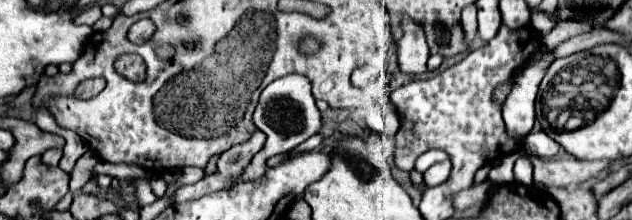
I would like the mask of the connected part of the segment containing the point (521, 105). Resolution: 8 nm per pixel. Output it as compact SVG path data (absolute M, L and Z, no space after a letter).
M544 55L534 67L528 67L526 75L518 79L518 87L514 87L514 91L510 93L510 99L506 99L506 103L502 105L504 123L510 137L524 137L530 133L534 125L534 97L548 67L548 55Z

